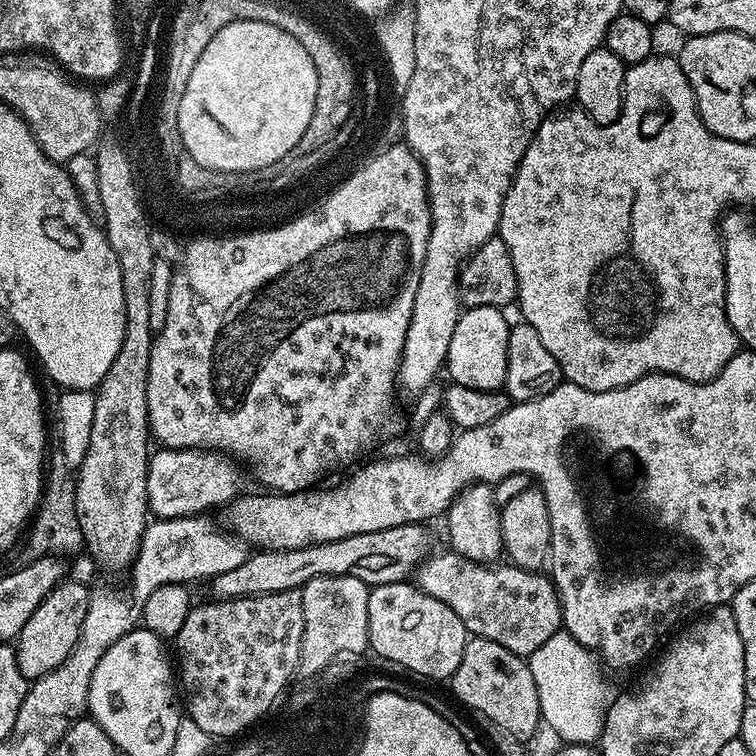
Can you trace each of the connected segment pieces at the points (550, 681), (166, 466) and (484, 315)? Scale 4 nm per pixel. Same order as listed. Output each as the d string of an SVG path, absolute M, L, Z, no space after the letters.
M561 630L546 638L546 642L542 642L542 646L538 646L538 650L534 650L526 659L530 666L530 674L534 674L534 686L538 686L541 721L554 730L565 745L595 745L604 733L606 714L614 699L614 691L612 692L607 678L604 677L605 669L600 657L577 642L569 632Z
M157 447L148 458L148 511L161 520L179 516L198 516L211 513L211 508L227 506L245 491L244 472L233 457L213 448L165 448Z
M478 306L464 308L458 322L454 326L454 334L450 338L450 350L446 361L448 380L458 386L466 386L470 390L490 390L498 392L506 382L506 346L508 345L508 329L510 320L498 308Z

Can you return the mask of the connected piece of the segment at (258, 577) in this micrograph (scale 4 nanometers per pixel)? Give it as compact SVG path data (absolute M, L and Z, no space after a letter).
M424 524L390 526L390 530L354 534L354 538L338 538L338 542L322 542L296 550L256 550L244 559L242 566L211 577L211 595L217 600L237 600L243 596L300 590L315 576L353 576L369 586L399 584L407 581L433 551L432 536L426 529Z

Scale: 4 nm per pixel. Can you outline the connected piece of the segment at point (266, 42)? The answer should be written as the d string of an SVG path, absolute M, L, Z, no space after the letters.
M238 20L218 30L194 65L178 107L178 134L186 152L214 171L250 172L270 167L290 154L310 124L318 82L314 62L302 43L264 21Z

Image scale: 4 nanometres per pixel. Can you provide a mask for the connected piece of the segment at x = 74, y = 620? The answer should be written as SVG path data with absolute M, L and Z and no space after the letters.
M65 578L43 600L38 610L30 614L26 626L22 626L19 636L14 641L16 665L25 681L31 682L42 678L42 674L50 674L50 670L58 670L58 666L66 662L70 650L74 650L74 642L78 642L78 634L86 618L89 595L89 585Z

